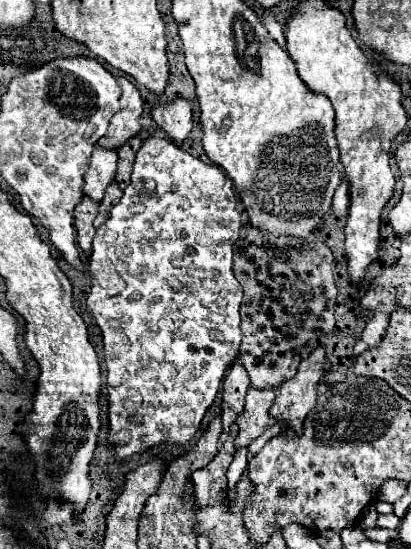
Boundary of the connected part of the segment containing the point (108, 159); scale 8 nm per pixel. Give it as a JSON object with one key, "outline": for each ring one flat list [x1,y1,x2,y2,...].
{"outline":[[96,146,90,158,90,168,84,180,84,194,90,196,94,202,100,202,106,186,114,180,114,172,116,172,116,162,118,162,118,152,114,148,106,150]]}

